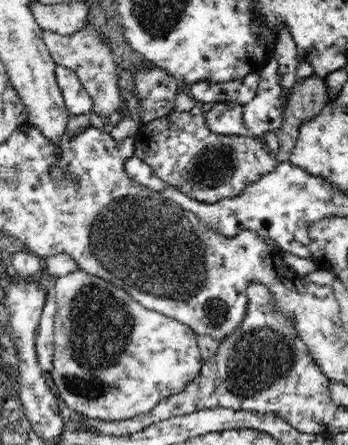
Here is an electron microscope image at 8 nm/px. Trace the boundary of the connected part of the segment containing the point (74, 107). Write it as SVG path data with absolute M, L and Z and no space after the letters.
M58 65L55 69L55 77L63 94L65 107L70 114L81 115L81 113L92 111L94 101L73 70Z

